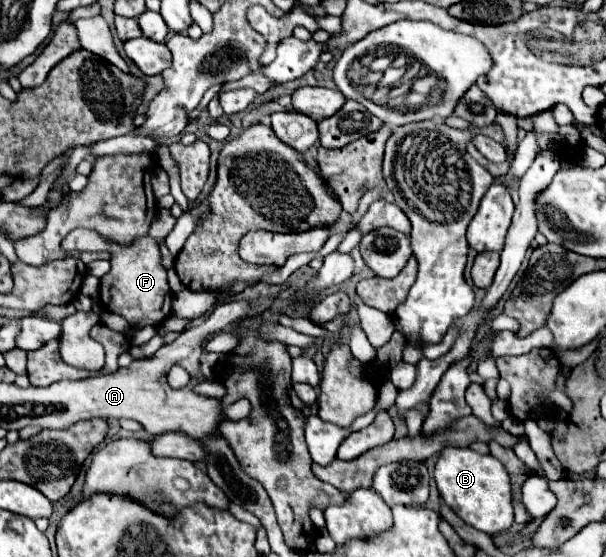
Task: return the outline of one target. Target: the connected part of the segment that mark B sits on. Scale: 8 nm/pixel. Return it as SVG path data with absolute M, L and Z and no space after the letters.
M448 447L440 453L434 479L440 491L442 501L468 525L488 535L506 531L514 523L514 509L512 509L512 493L510 493L510 479L492 455L478 455L472 449L458 449Z

